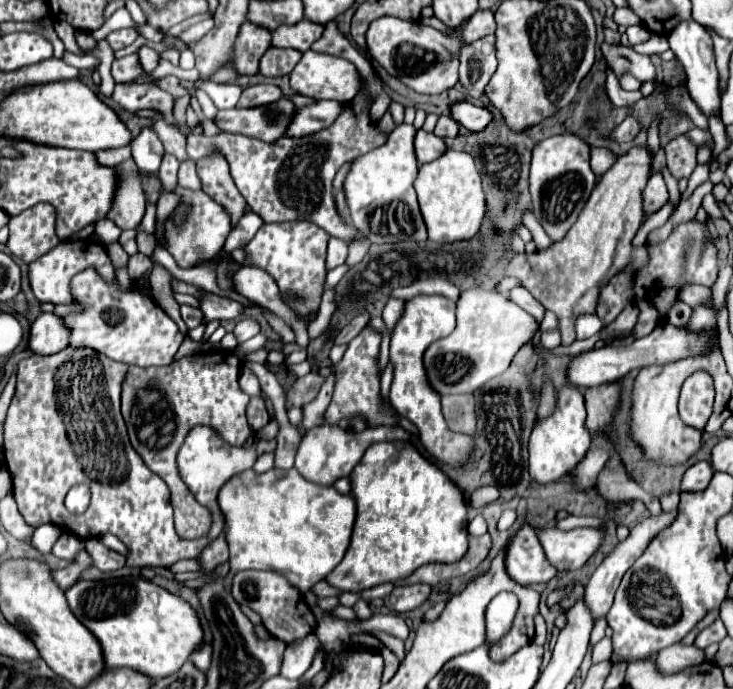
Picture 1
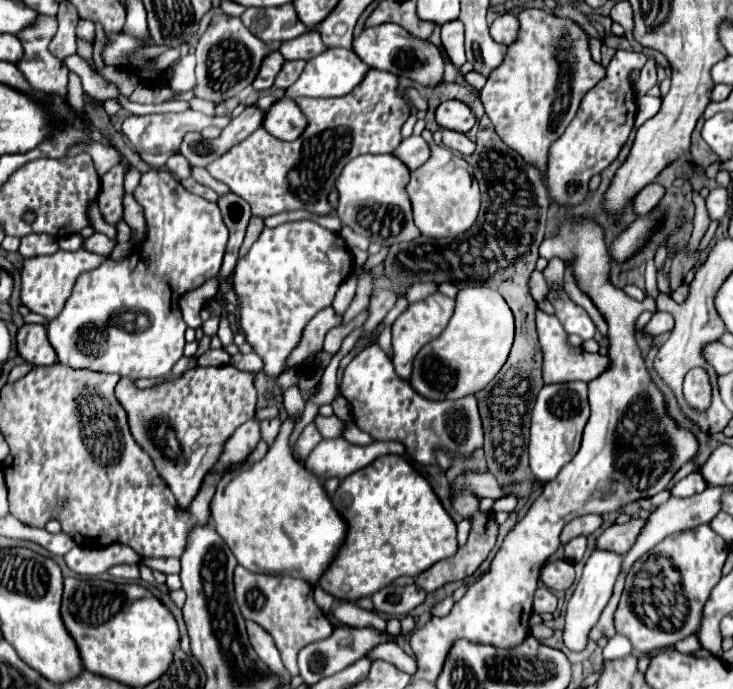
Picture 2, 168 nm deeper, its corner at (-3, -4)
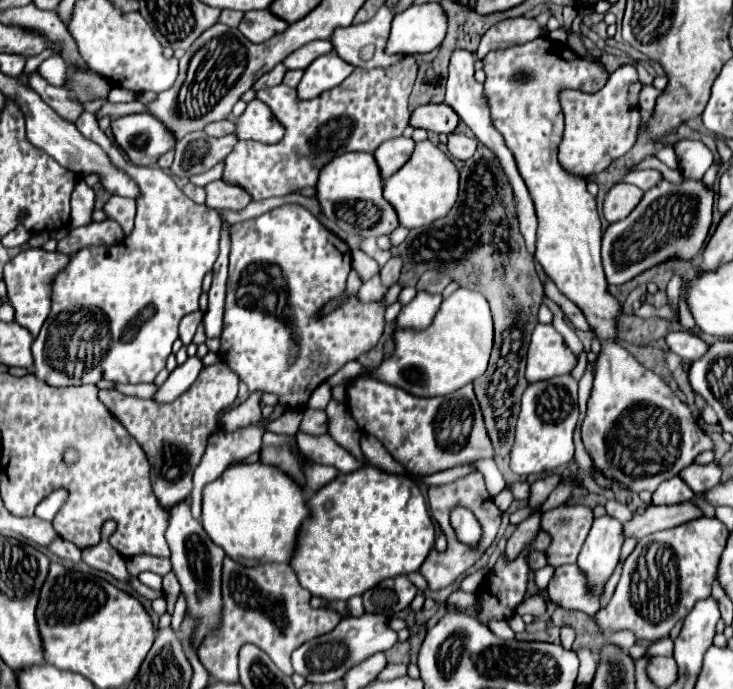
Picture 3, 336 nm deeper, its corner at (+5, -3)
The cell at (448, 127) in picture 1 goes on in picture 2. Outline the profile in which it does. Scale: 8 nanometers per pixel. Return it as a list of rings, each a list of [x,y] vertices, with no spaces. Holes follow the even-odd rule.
[[[444,129],[442,135],[444,135],[444,137],[442,137],[444,147],[448,147],[448,149],[452,149],[452,151],[458,151],[458,153],[462,153],[462,155],[472,155],[472,153],[476,151],[476,143],[470,141],[464,133]]]

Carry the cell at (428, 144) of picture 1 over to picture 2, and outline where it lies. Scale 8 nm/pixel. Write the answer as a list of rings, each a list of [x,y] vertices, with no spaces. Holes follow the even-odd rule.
[[[412,135],[412,137],[404,139],[404,141],[396,147],[396,151],[394,151],[392,155],[396,155],[404,165],[408,165],[410,171],[414,171],[414,169],[418,169],[424,161],[428,161],[430,149],[428,149],[428,143],[426,143],[422,137]]]

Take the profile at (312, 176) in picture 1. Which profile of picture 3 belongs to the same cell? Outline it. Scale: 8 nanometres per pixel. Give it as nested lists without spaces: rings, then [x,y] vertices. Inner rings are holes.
[[[412,56],[404,58],[402,62],[390,68],[372,68],[372,70],[356,68],[340,86],[326,90],[312,100],[300,100],[296,96],[296,88],[290,88],[284,84],[278,84],[276,88],[260,90],[256,96],[268,104],[277,120],[285,127],[284,140],[280,140],[278,144],[238,142],[230,152],[230,156],[224,160],[222,178],[228,184],[234,184],[244,192],[248,192],[254,202],[274,198],[274,196],[288,196],[302,188],[314,188],[318,180],[318,172],[334,156],[340,156],[344,152],[374,152],[382,142],[402,136],[402,130],[410,120],[408,96],[416,80],[416,70],[418,66]]]

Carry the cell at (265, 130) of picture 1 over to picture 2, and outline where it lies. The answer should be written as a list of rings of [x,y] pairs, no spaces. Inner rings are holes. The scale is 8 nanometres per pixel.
[[[198,111],[160,113],[160,115],[142,115],[142,117],[130,115],[122,125],[122,133],[130,139],[136,153],[142,157],[142,161],[146,161],[150,167],[164,167],[168,157],[178,153],[178,147],[180,147],[186,133],[202,131],[208,125],[224,127],[224,125],[228,125],[228,121],[230,121],[230,117],[208,117],[208,115],[198,113]]]

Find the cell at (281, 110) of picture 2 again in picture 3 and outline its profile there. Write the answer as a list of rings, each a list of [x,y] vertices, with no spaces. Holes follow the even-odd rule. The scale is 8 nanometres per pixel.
[[[254,98],[244,114],[236,122],[236,134],[240,140],[258,140],[274,144],[284,138],[284,126],[272,116],[272,110],[262,100]]]

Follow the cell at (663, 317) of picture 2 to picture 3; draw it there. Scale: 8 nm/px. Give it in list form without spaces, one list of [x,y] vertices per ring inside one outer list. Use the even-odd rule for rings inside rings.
[[[684,330],[668,332],[666,344],[674,354],[678,354],[686,362],[696,362],[700,356],[704,356],[704,352],[708,352],[708,342],[704,342],[700,336],[684,332]]]

